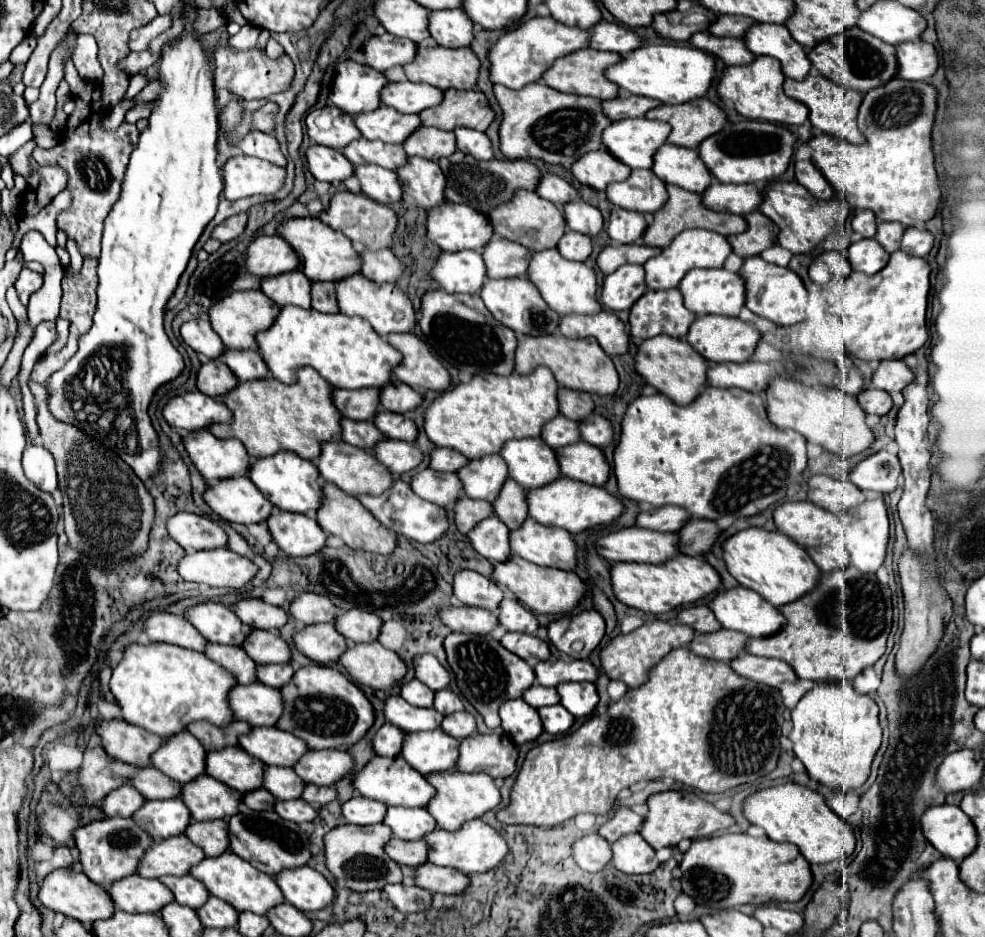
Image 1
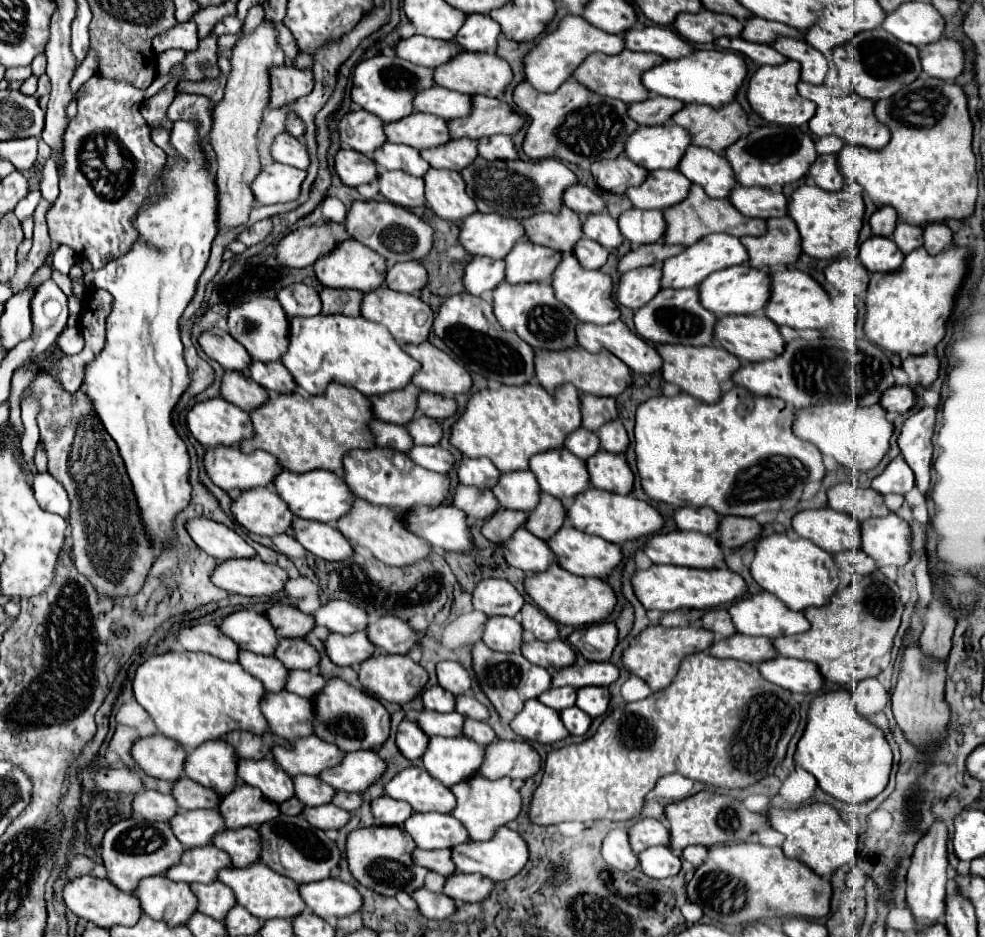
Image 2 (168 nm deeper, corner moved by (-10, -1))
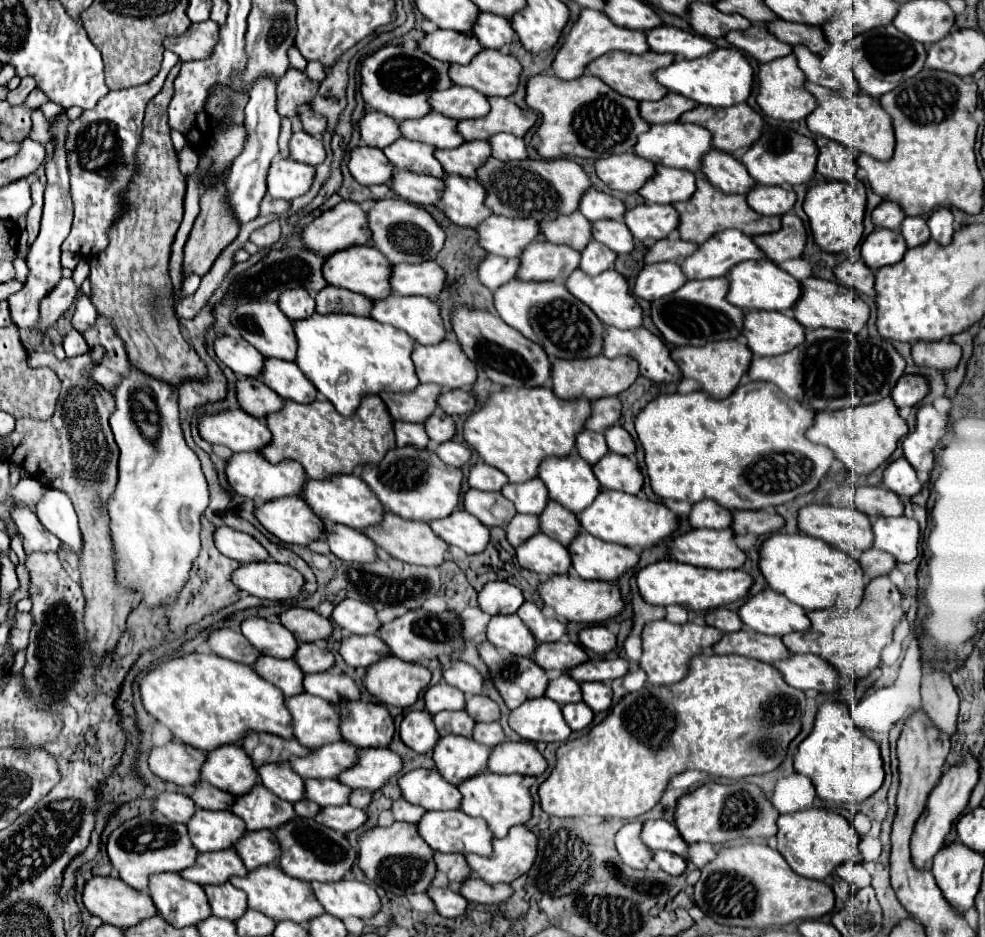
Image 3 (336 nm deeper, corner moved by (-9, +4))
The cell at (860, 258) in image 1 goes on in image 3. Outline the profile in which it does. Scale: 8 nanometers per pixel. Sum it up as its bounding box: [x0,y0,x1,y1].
[863,230,907,270]

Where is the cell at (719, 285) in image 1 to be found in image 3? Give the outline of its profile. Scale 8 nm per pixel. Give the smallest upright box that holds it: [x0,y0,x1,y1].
[727,260,801,310]

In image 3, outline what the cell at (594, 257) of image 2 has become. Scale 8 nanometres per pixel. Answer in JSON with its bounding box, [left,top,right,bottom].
[579,240,615,274]

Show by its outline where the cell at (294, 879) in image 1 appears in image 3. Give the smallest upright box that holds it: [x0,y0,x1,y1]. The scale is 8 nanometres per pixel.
[311,880,381,918]

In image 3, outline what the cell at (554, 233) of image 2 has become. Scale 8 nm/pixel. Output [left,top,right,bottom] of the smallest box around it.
[539,210,591,250]

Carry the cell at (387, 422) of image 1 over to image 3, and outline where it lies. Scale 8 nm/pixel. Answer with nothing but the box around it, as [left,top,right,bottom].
[423,408,455,444]

